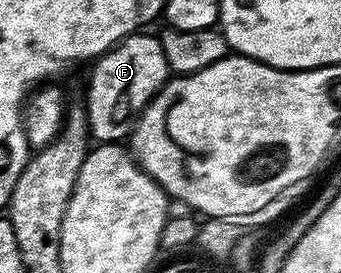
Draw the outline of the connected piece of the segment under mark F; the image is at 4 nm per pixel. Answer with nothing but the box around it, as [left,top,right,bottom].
[88,29,170,143]

